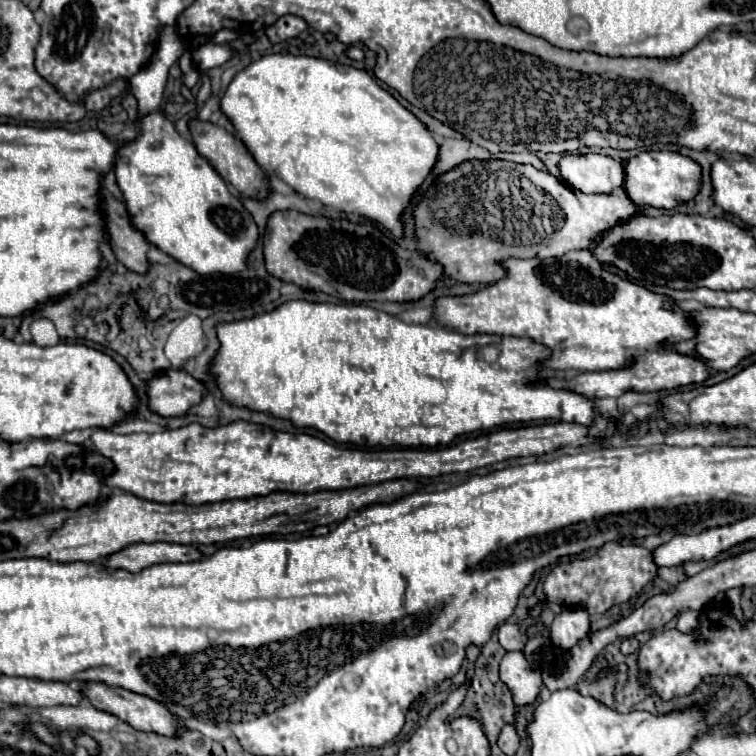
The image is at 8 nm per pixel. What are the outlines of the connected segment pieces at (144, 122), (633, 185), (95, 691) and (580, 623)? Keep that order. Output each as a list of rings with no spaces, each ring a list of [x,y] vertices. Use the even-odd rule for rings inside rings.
[[[175,27],[163,29],[159,35],[157,53],[151,57],[149,65],[129,79],[131,91],[139,105],[139,135],[117,149],[113,171],[117,185],[123,193],[123,201],[131,217],[131,223],[147,237],[151,245],[159,247],[163,253],[171,255],[181,265],[195,269],[199,275],[237,273],[239,269],[247,267],[247,255],[257,243],[257,225],[253,223],[253,217],[243,209],[243,203],[229,193],[225,181],[215,173],[209,161],[197,153],[191,141],[183,139],[177,133],[175,125],[161,111],[169,67],[181,57],[183,51],[185,47],[177,37]]]
[[[641,151],[623,163],[623,191],[635,205],[651,205],[657,209],[675,209],[689,201],[701,183],[701,167],[673,151]]]
[[[85,681],[81,683],[79,691],[83,693],[85,699],[89,699],[89,703],[95,707],[95,709],[101,709],[101,711],[107,711],[107,713],[113,713],[117,715],[119,719],[123,719],[125,723],[129,723],[131,727],[139,729],[139,731],[153,731],[153,733],[159,733],[159,735],[175,735],[177,729],[181,727],[177,721],[171,719],[171,713],[157,701],[145,697],[145,695],[137,695],[137,693],[131,693],[123,687],[111,687],[111,685],[105,685],[105,683],[99,683],[99,681]]]
[[[569,609],[555,617],[551,625],[551,643],[559,649],[571,649],[589,635],[589,615],[583,609]]]

